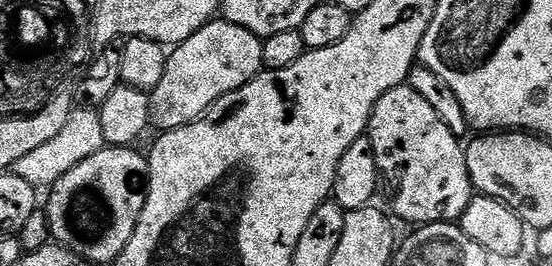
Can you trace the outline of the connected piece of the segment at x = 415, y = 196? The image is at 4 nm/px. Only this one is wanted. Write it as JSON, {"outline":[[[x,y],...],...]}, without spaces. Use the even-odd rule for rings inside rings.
{"outline":[[[408,83],[387,91],[373,105],[367,130],[369,142],[377,156],[377,168],[393,176],[397,194],[391,213],[398,222],[410,221],[410,226],[433,225],[437,221],[460,222],[475,190],[469,172],[465,150],[458,134],[452,133],[435,115],[431,103]]]}

